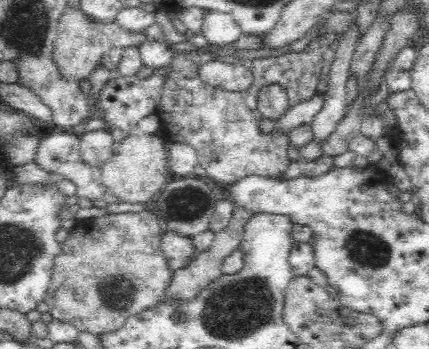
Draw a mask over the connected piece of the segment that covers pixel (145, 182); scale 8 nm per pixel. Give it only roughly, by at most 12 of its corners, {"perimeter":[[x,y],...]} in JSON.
{"perimeter":[[129,134],[100,169],[119,203],[151,204],[171,180],[167,144]]}

